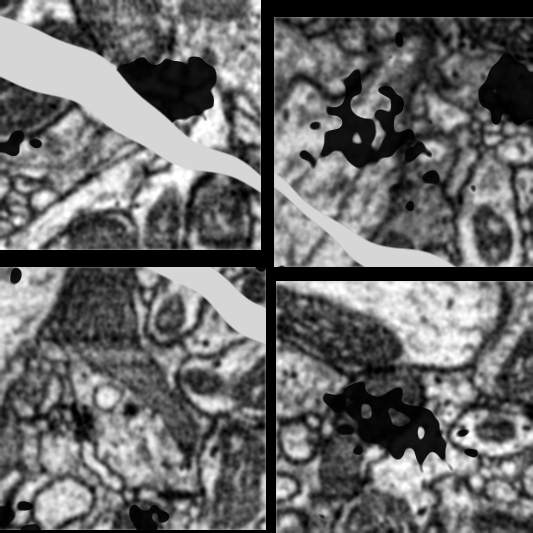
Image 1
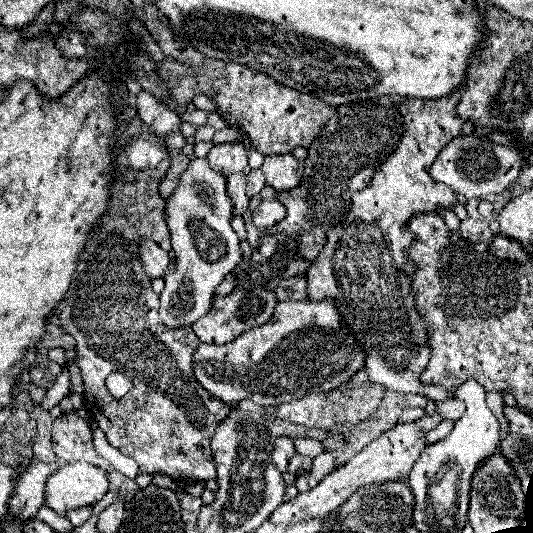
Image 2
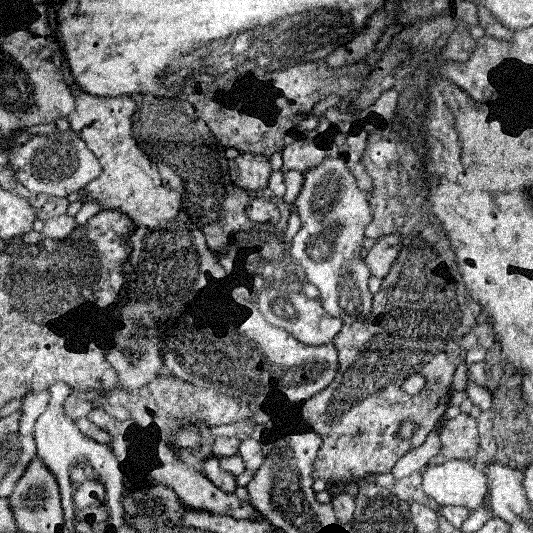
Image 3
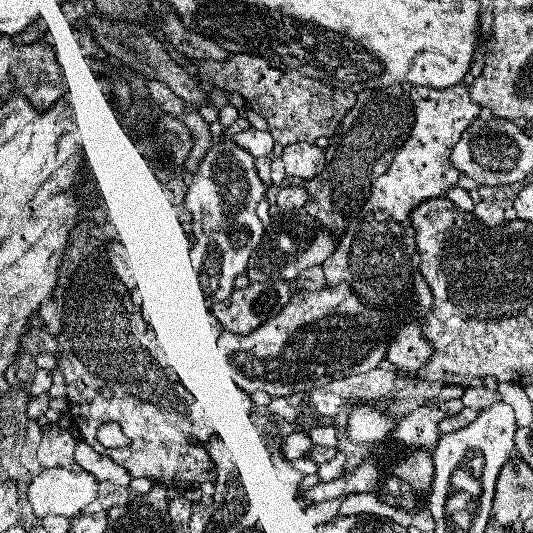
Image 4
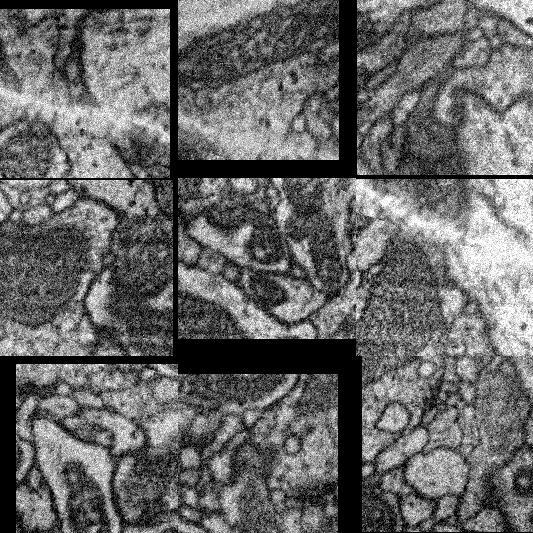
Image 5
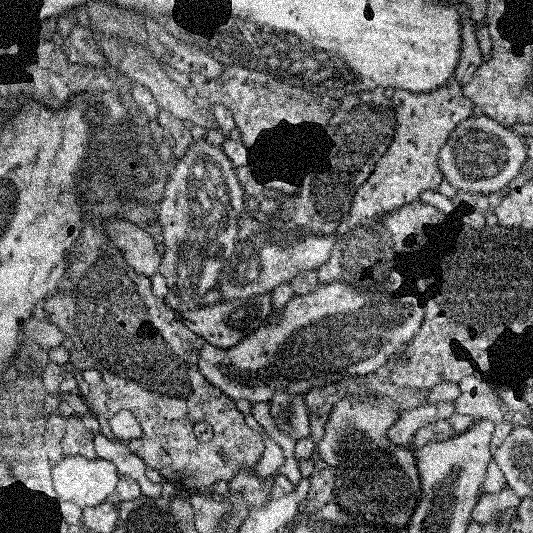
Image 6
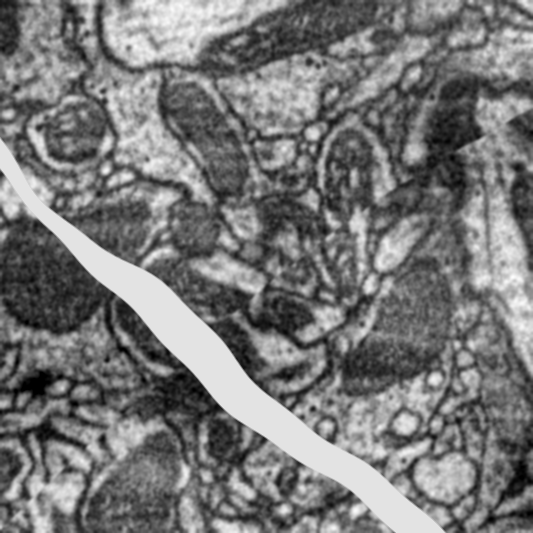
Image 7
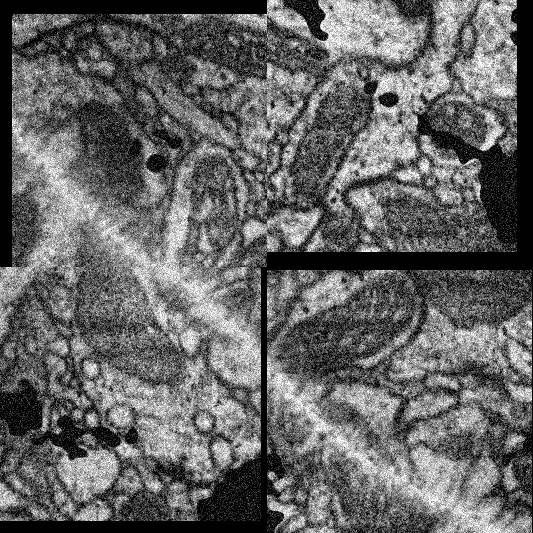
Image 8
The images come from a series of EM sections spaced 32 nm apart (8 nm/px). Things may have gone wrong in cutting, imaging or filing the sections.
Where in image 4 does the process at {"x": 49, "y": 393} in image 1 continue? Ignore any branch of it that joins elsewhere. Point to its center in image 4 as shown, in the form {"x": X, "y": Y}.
{"x": 37, "y": 407}

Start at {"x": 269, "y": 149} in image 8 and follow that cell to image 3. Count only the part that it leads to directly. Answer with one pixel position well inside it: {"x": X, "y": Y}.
{"x": 252, "y": 172}

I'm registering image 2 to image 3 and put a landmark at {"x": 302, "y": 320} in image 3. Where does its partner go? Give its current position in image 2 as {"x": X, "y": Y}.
{"x": 230, "y": 320}

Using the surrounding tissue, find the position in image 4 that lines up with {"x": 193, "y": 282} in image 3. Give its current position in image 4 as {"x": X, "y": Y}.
{"x": 350, "y": 276}

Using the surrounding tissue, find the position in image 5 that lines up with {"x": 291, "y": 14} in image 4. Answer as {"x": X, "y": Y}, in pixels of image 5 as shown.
{"x": 262, "y": 13}

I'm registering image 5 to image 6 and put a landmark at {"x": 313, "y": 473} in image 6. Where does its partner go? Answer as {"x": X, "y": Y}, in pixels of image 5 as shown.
{"x": 182, "y": 484}

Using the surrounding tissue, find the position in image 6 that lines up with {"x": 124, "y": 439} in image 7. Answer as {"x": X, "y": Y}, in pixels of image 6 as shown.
{"x": 381, "y": 414}

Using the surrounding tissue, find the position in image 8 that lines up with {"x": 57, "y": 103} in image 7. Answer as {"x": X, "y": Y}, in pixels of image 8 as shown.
{"x": 475, "y": 103}

